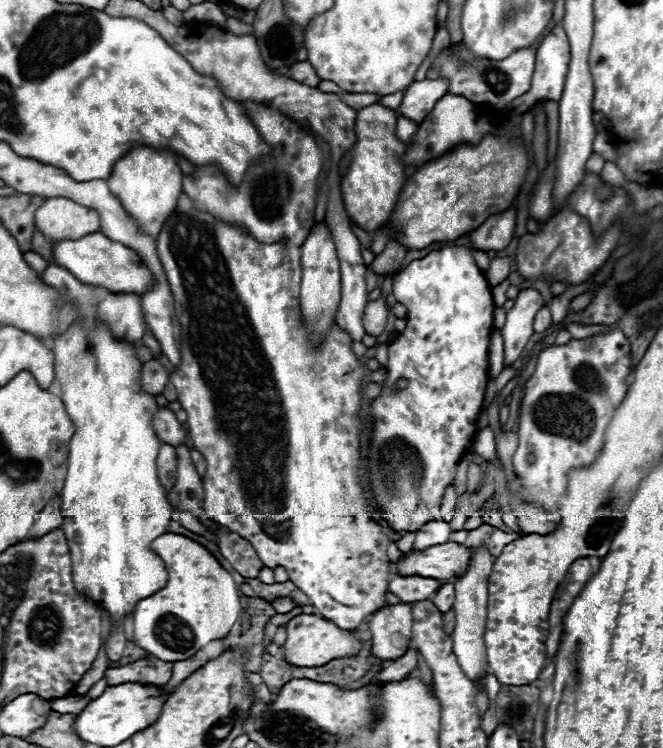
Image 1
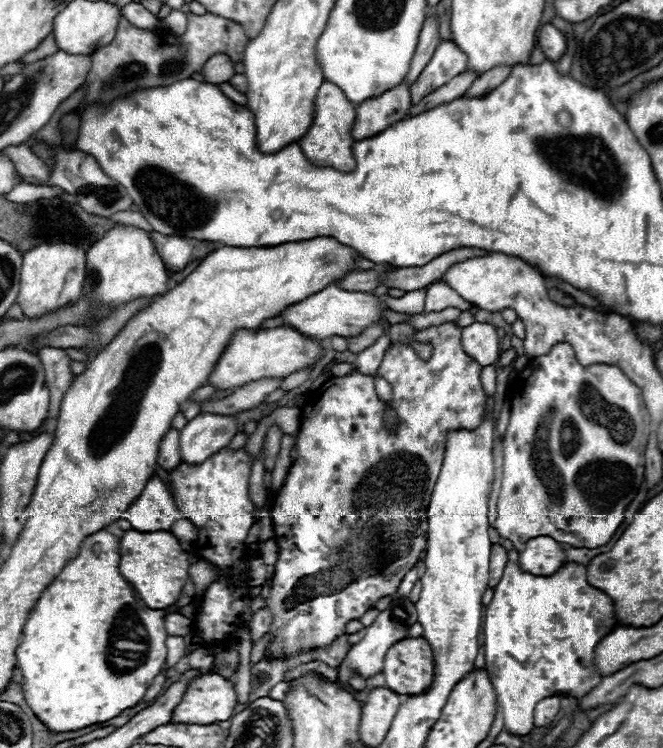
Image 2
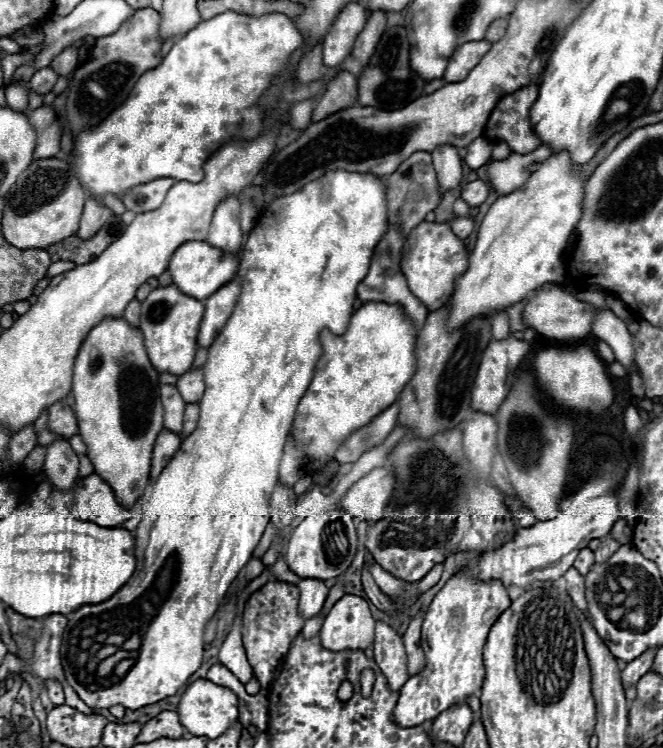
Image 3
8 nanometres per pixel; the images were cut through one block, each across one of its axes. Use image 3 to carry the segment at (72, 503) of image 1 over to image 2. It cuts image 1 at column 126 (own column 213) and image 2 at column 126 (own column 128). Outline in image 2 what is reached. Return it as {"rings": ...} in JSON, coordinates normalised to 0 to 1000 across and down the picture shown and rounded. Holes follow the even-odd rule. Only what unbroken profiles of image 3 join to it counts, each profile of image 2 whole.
{"rings":[[[160,706],[130,717],[121,727],[118,743],[103,749],[90,767],[66,786],[39,829],[36,850],[24,869],[27,893],[39,909],[33,922],[51,955],[81,979],[121,976],[166,963],[169,957],[205,944],[250,888],[250,821],[247,816],[223,813],[199,781],[181,767],[178,757],[181,717]],[[169,869],[202,872],[196,874],[196,882],[211,888],[196,896],[181,896],[166,885]]]}

